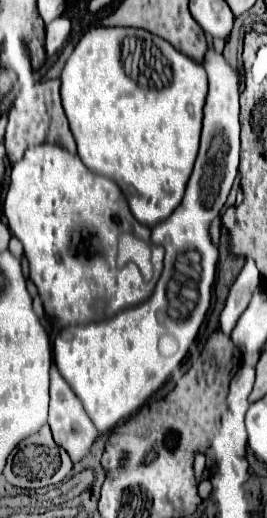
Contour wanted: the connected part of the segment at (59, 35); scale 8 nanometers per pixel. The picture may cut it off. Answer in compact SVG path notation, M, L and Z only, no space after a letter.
M66 16L56 18L50 24L45 26L45 49L47 57L56 55L56 52L62 48L62 44L66 42L71 34L70 20L66 20Z

